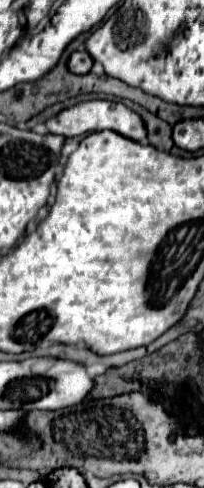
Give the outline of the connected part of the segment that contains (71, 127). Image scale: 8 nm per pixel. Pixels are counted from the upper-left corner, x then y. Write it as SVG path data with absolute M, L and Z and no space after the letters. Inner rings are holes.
M95 99L95 101L85 101L85 103L77 103L65 111L61 111L57 117L47 121L49 133L55 135L63 135L63 137L77 137L77 135L85 135L85 133L93 133L93 131L115 131L121 133L133 141L147 141L147 133L145 133L145 123L141 121L141 117L125 107L123 103L117 101L105 101L105 99Z

